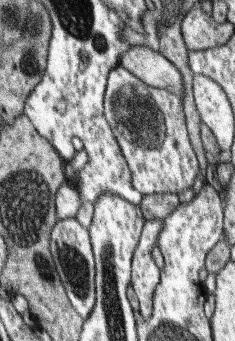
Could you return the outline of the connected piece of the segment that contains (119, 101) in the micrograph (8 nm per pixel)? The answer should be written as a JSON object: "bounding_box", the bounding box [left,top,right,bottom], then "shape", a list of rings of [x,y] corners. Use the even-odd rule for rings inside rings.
{"bounding_box":[103,66,201,196],"shape":[[[117,66],[109,71],[103,107],[105,119],[111,125],[115,140],[119,143],[119,147],[123,151],[123,157],[129,165],[131,185],[139,193],[143,196],[177,194],[193,187],[195,178],[201,168],[187,133],[187,121],[185,121],[185,113],[183,113],[182,99],[179,99],[179,96],[165,89],[150,86],[141,81],[136,75],[133,75],[127,68]]]}

